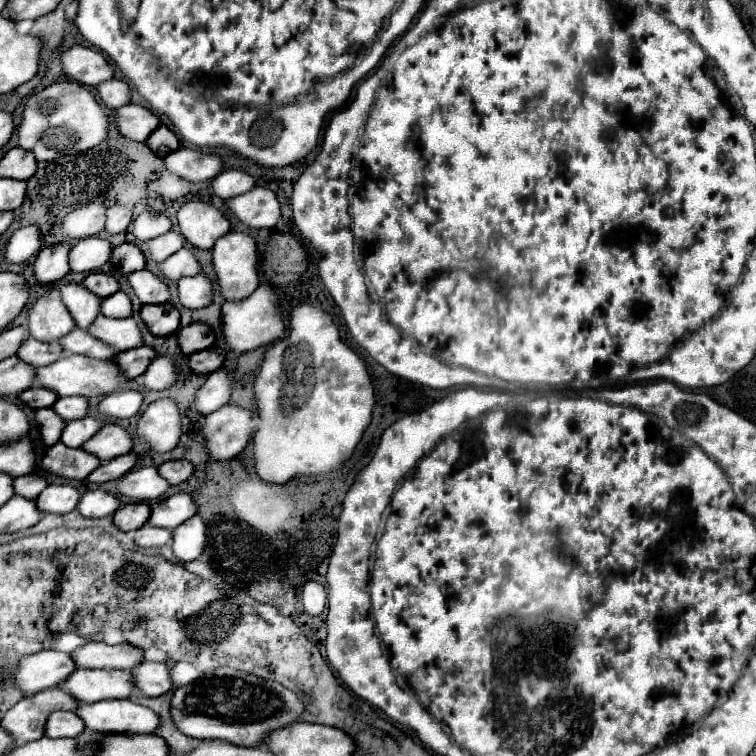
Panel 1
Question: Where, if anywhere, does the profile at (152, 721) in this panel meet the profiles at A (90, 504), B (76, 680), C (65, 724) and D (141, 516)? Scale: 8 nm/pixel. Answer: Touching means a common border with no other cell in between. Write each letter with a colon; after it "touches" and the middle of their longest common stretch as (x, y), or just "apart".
A: apart
B: touches (105, 699)
C: touches (81, 719)
D: apart

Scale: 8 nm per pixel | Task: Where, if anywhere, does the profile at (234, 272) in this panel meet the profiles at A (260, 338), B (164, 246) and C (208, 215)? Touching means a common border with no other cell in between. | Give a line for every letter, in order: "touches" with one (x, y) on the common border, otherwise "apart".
A: touches (245, 297)
B: apart
C: touches (219, 237)

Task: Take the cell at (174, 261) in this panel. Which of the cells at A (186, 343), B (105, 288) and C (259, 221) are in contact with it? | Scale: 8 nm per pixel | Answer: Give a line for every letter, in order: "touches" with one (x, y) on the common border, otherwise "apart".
A: apart
B: apart
C: apart

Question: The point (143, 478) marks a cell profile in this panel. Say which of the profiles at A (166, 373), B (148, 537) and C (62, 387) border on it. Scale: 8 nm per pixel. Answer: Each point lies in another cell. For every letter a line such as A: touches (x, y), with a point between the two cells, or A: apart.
A: apart
B: apart
C: apart

